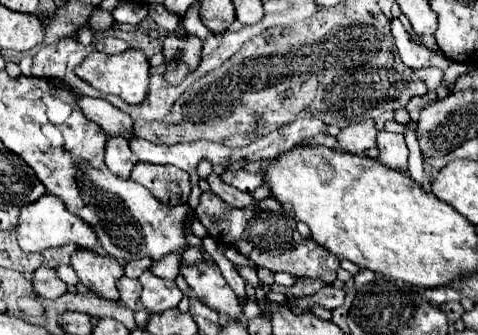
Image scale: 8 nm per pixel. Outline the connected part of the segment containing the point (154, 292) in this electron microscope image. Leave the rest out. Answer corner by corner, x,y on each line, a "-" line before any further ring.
145,270
139,276
139,282
143,284
141,302
151,312
163,312
163,310
175,308
179,304
179,300
183,298
183,292
177,288
177,284
173,280
157,278
149,270

